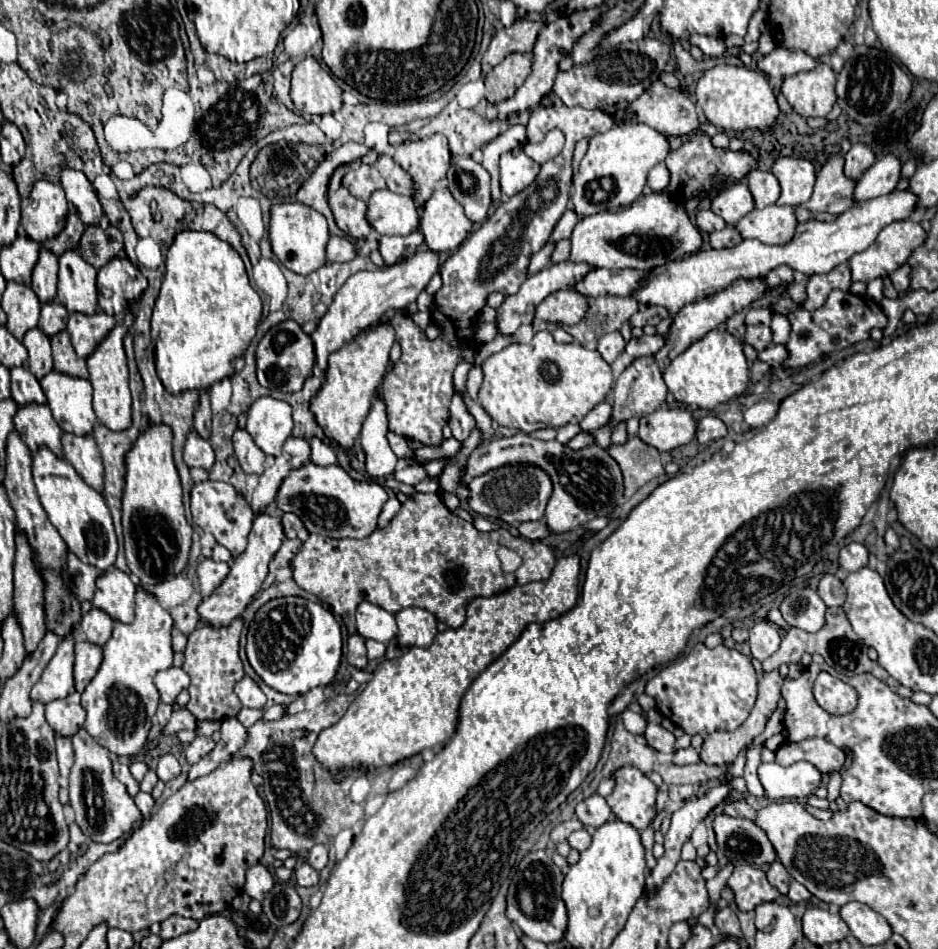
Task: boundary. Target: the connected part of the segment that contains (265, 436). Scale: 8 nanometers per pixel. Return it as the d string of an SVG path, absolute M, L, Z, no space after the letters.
M273 397L257 399L247 411L245 429L265 455L279 457L281 445L285 443L293 429L289 403L277 401Z

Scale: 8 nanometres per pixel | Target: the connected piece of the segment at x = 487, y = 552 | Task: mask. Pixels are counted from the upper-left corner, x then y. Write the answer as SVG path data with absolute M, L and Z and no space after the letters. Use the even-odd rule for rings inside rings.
M415 493L401 505L401 511L385 529L375 529L365 539L325 539L321 535L309 535L309 539L301 545L291 565L293 565L295 583L307 593L315 595L327 607L331 607L331 611L343 619L343 623L347 625L348 632L351 634L357 632L355 619L357 605L363 601L379 605L393 615L405 607L421 607L433 613L447 627L457 629L463 625L467 605L473 599L493 597L493 595L505 593L507 589L515 585L545 581L551 577L555 561L557 561L555 549L549 545L543 545L541 541L515 537L507 529L481 533L471 523L451 513L443 505L439 493ZM501 545L515 549L523 557L523 565L513 575L505 575L501 571L501 563L497 557L497 549Z

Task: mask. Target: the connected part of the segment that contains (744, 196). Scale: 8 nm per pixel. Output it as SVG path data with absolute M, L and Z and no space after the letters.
M745 181L733 183L723 187L713 199L711 199L711 211L721 215L727 225L737 225L739 219L755 209L753 195Z

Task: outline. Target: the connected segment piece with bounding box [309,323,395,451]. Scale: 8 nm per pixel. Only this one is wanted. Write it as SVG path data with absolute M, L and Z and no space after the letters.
M387 323L371 327L365 337L357 337L351 343L343 345L337 353L329 355L329 367L325 371L325 381L317 395L309 401L309 409L315 415L317 425L323 429L341 451L347 451L355 445L361 433L361 425L371 409L371 403L377 395L383 375L389 365L389 351L395 343L393 329Z

